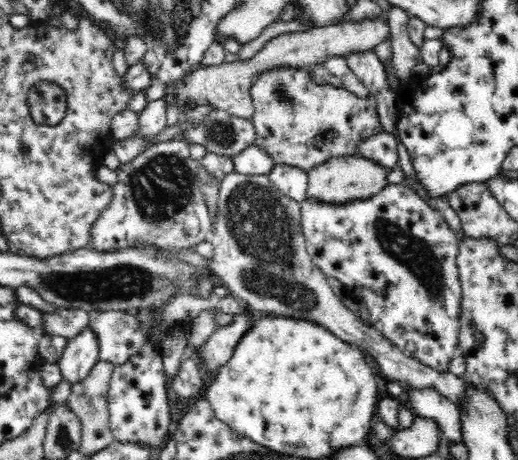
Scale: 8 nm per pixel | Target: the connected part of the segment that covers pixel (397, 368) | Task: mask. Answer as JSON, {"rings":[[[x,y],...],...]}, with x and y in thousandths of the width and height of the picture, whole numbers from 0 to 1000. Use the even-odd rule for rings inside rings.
{"rings":[[[452,372],[425,393],[421,415],[421,457],[409,485],[405,528],[415,554],[403,565],[400,587],[431,607],[431,622],[444,635],[442,641],[469,650],[477,659],[479,676],[512,676],[521,687],[581,693],[608,700],[627,711],[643,728],[662,737],[705,767],[714,767],[732,789],[737,822],[747,828],[774,833],[782,841],[805,846],[836,846],[849,861],[863,865],[890,889],[900,874],[905,837],[873,809],[849,809],[836,798],[817,793],[809,780],[782,772],[753,737],[747,737],[728,713],[714,704],[705,707],[697,693],[674,676],[662,652],[645,641],[627,598],[608,576],[600,554],[593,548],[583,480],[583,443],[552,424],[546,424],[517,387],[517,380],[465,380]]]}

